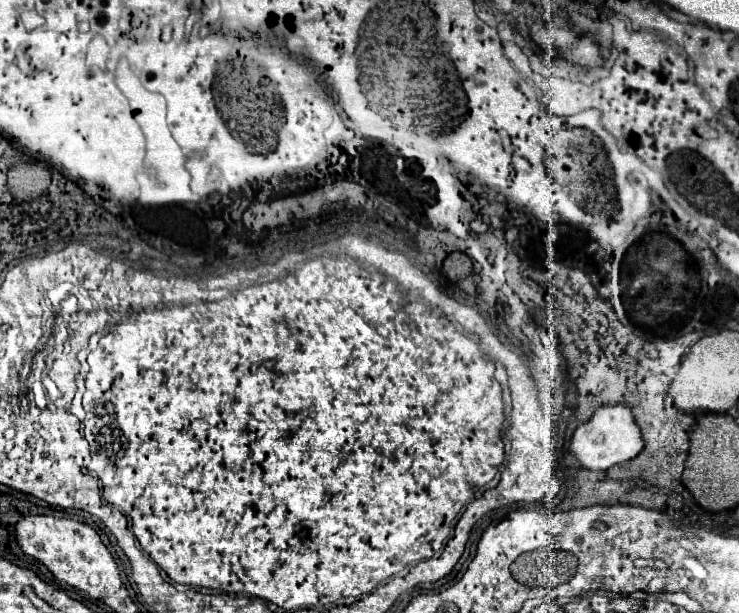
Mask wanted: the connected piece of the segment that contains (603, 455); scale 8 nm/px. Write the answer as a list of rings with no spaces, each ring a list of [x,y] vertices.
[[[624,404],[614,406],[602,406],[590,420],[580,424],[570,440],[570,454],[576,456],[582,468],[586,470],[608,470],[614,464],[622,464],[630,458],[634,458],[644,448],[644,442],[640,438],[640,428],[636,426],[632,412]]]

